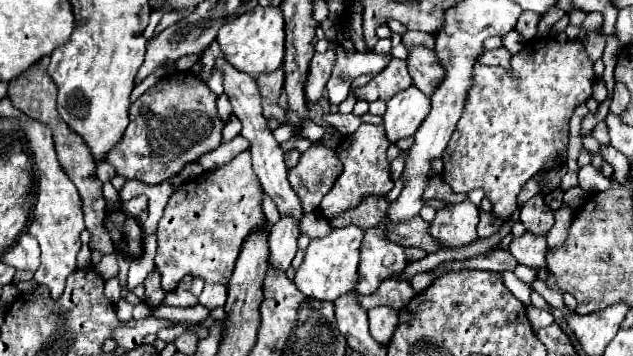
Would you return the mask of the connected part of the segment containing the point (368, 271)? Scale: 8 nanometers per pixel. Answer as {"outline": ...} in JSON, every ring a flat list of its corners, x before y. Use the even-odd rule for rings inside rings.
{"outline":[[382,226,378,230,366,230,362,242,360,276,354,290,360,294,372,294,382,280,392,278,396,272,402,272,404,266,404,248,388,242,388,238,382,234]]}

